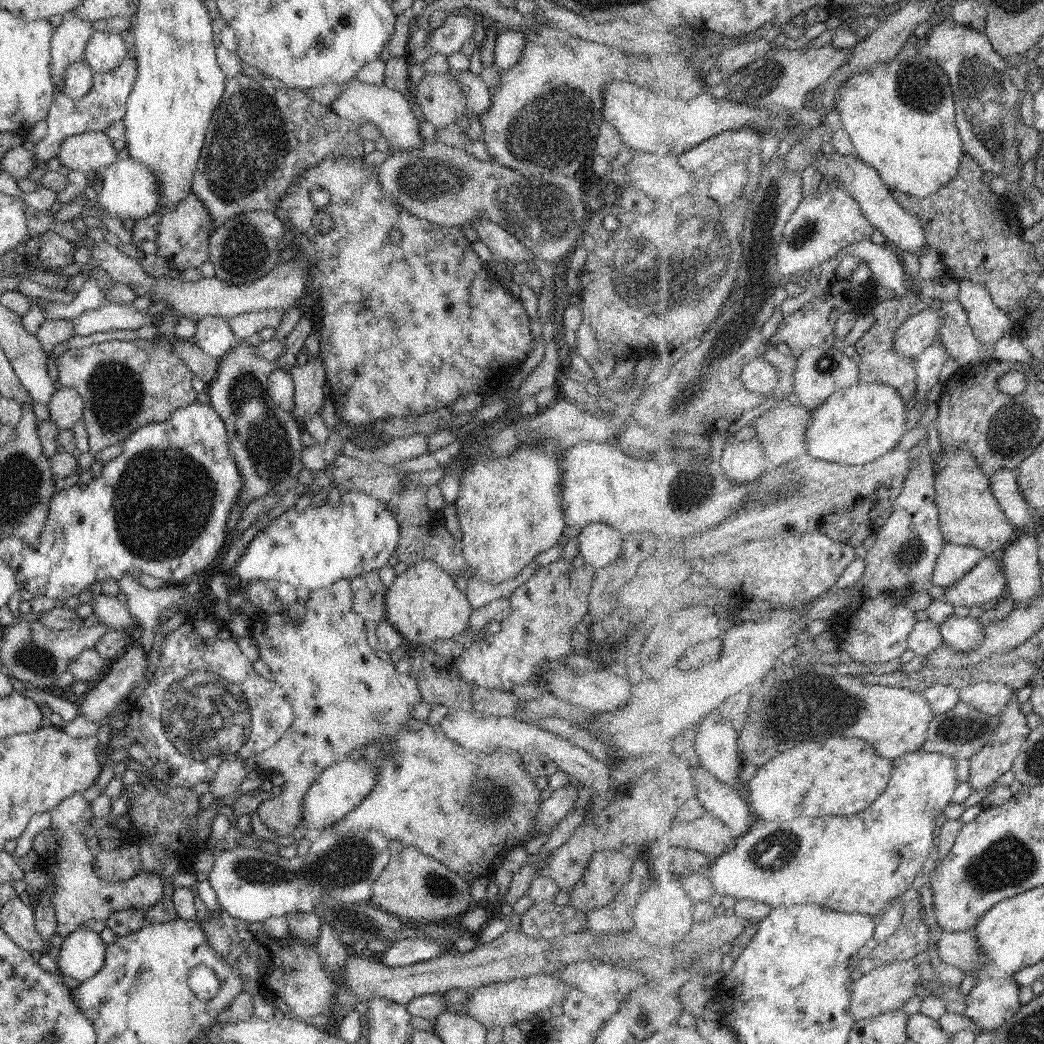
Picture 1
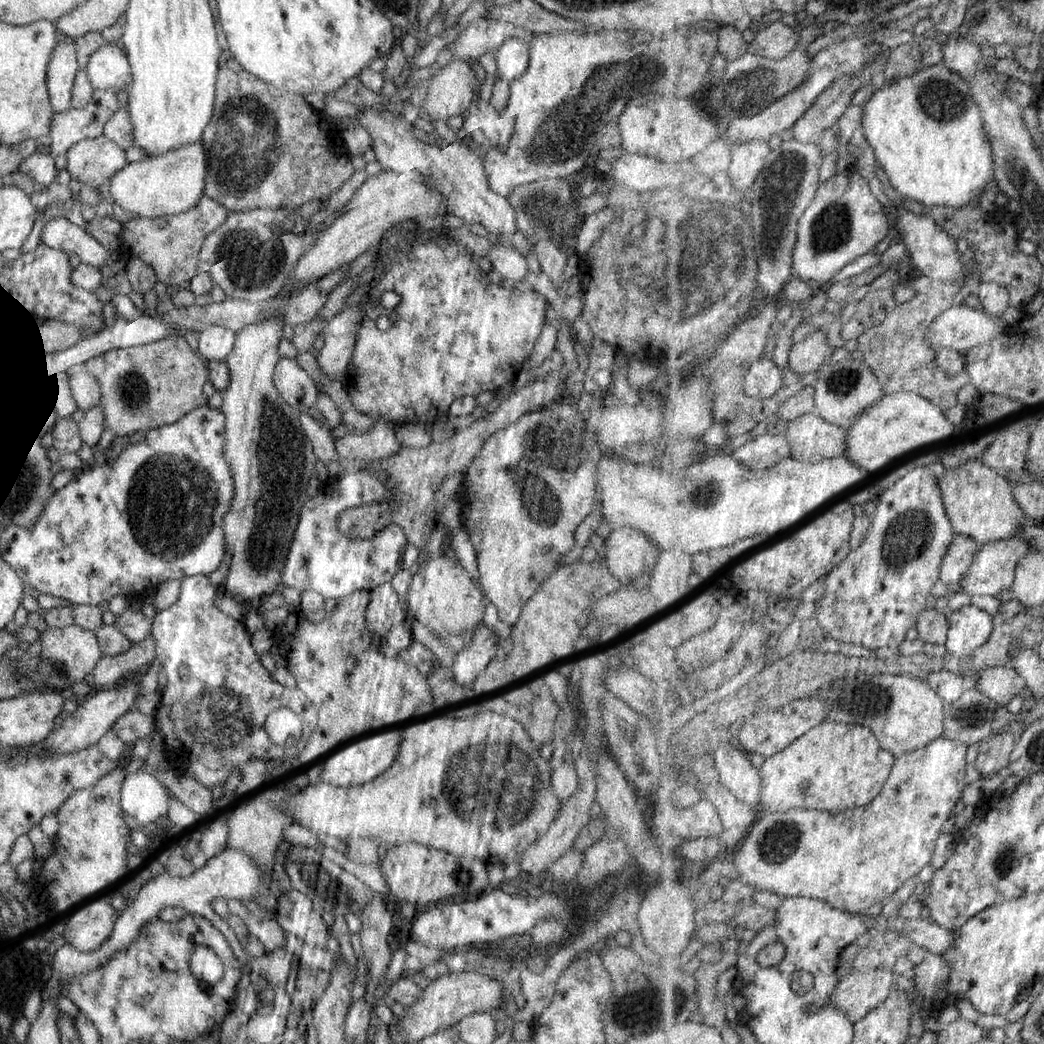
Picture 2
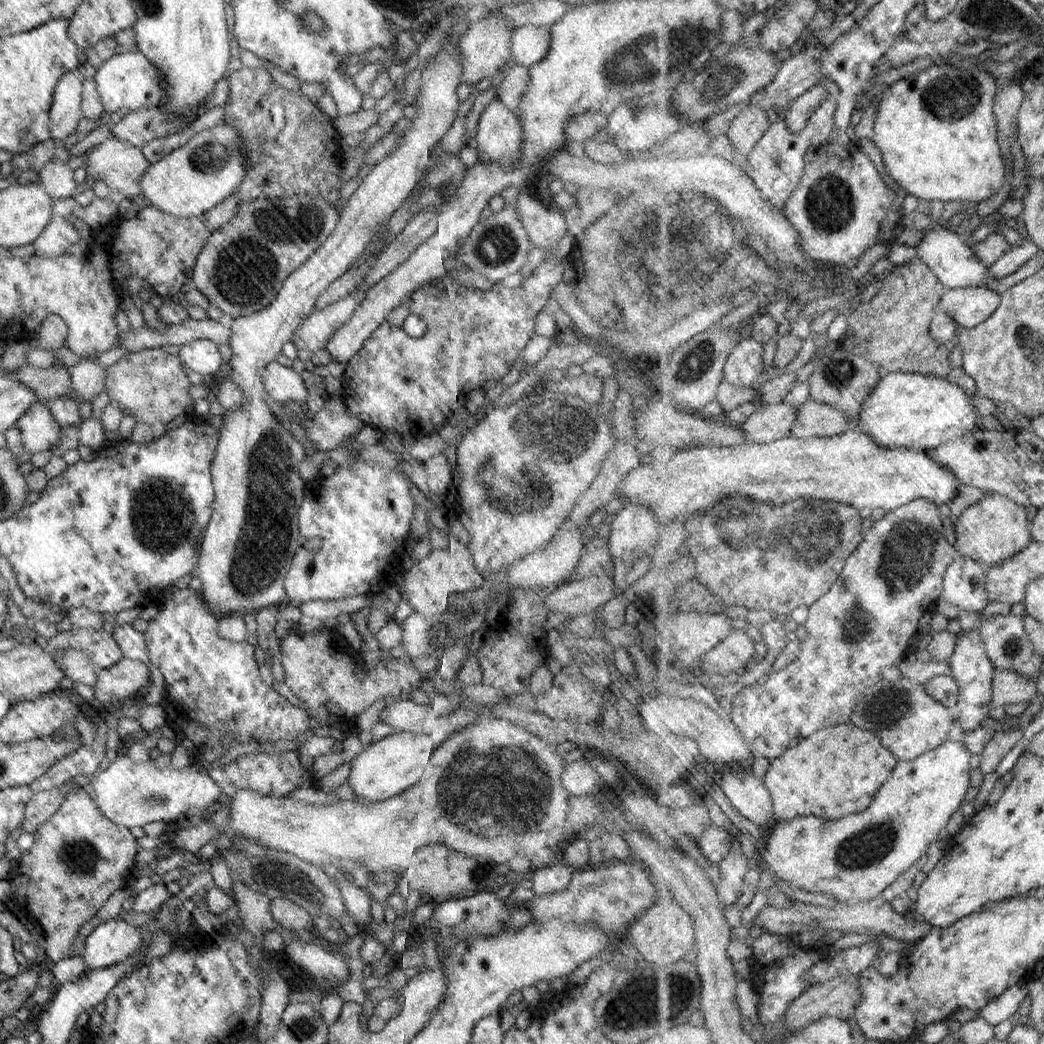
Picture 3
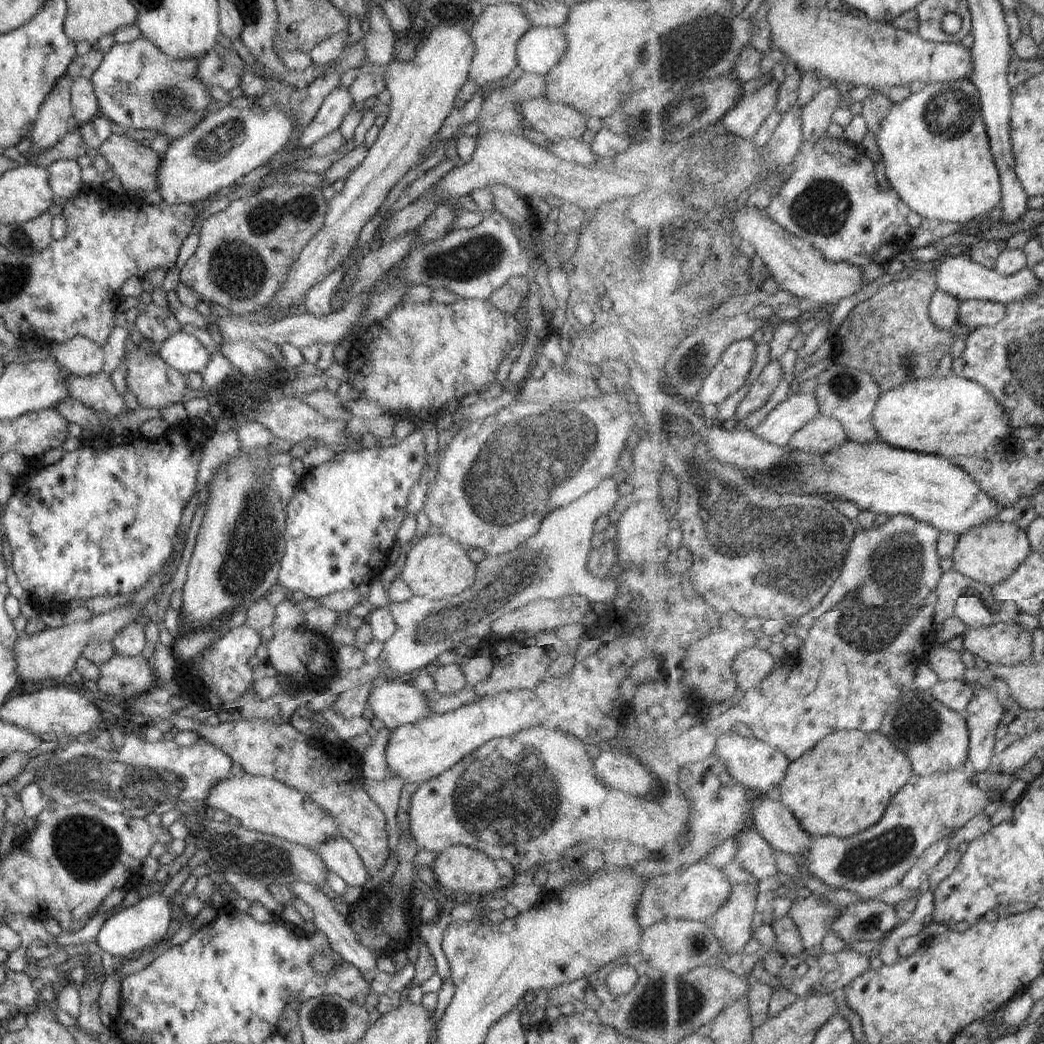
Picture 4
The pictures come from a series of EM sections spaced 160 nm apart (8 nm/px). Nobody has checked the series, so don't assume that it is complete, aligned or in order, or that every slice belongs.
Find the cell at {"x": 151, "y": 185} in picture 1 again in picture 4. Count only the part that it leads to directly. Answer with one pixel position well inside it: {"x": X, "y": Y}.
{"x": 228, "y": 142}

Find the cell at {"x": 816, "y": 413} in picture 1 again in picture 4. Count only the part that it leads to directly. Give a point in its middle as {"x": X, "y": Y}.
{"x": 950, "y": 416}

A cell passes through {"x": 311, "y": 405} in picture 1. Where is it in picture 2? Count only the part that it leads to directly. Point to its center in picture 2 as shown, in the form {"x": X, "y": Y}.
{"x": 339, "y": 333}

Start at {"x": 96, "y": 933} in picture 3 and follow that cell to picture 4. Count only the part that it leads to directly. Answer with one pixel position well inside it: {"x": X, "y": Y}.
{"x": 141, "y": 927}

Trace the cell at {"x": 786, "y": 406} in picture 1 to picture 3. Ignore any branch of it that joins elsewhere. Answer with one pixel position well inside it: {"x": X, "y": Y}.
{"x": 813, "y": 419}

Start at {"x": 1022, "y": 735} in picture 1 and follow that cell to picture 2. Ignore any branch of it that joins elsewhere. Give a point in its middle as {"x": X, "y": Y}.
{"x": 993, "y": 757}

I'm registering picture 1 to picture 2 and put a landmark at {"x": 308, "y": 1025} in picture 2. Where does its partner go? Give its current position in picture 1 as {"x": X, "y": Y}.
{"x": 305, "y": 1036}

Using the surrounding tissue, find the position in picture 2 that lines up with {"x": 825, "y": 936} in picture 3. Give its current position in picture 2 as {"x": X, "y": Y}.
{"x": 830, "y": 938}

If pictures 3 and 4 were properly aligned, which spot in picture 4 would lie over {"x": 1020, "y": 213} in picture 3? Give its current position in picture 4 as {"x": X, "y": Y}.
{"x": 1011, "y": 223}

